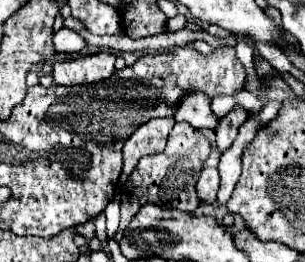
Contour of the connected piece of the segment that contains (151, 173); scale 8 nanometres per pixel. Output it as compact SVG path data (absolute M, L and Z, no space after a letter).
M176 122L174 130L170 132L166 150L160 154L154 154L154 156L140 158L140 162L134 168L134 172L130 174L124 190L120 192L122 216L120 216L120 228L114 236L114 240L120 242L124 238L124 230L128 228L130 220L136 216L136 212L144 204L156 204L156 206L164 206L164 208L176 208L182 212L194 212L200 204L196 190L194 190L194 182L198 180L198 174L200 174L208 154L210 154L210 142L206 140L206 136L200 130L194 130L186 122Z

